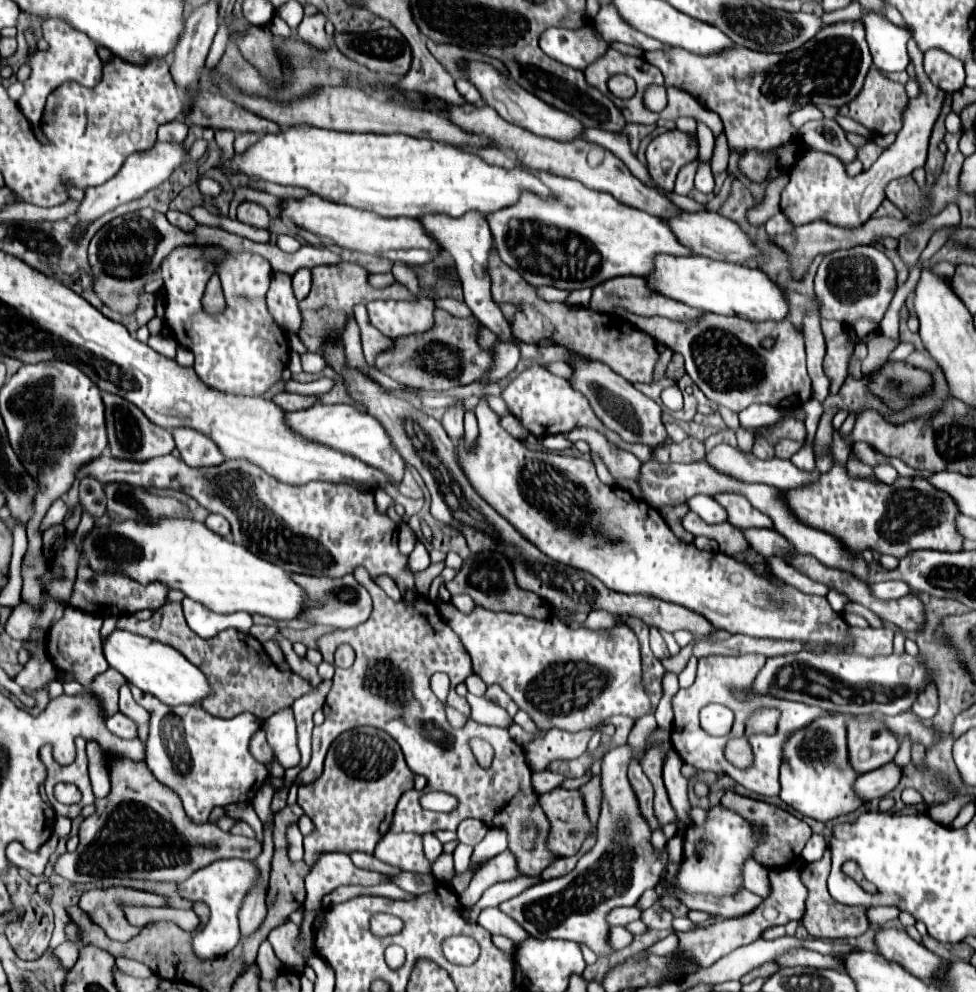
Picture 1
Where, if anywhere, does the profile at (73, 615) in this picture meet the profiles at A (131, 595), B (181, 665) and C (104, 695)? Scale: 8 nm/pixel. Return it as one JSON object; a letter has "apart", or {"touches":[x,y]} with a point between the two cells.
{"A":{"touches":[85,611]},"B":{"touches":[104,654]},"C":{"touches":[96,676]}}

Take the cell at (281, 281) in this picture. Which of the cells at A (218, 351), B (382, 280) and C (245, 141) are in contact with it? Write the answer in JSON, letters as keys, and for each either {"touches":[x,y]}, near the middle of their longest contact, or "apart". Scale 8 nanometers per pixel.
{"A":{"touches":[269,309]},"B":"apart","C":"apart"}

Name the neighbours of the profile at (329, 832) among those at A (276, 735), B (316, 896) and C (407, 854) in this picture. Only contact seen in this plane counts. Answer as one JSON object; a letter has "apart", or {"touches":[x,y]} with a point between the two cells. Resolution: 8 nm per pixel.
{"A":"apart","B":{"touches":[328,852]},"C":{"touches":[378,842]}}

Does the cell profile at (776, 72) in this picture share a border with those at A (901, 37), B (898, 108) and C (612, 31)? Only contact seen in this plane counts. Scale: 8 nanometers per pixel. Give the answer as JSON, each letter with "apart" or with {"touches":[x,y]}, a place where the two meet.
{"A":{"touches":[866,41]},"B":{"touches":[860,90]},"C":{"touches":[658,49]}}

